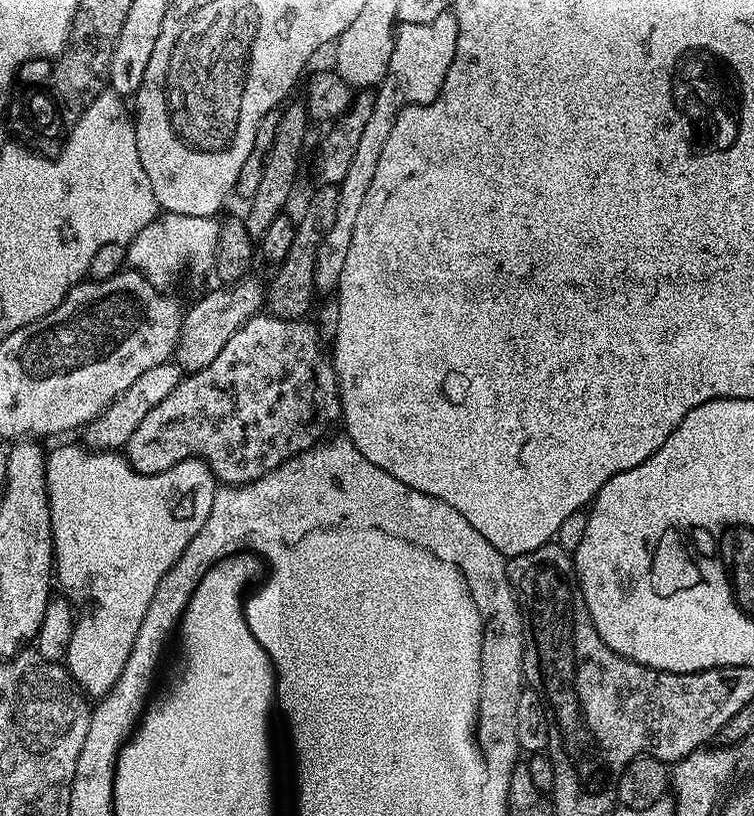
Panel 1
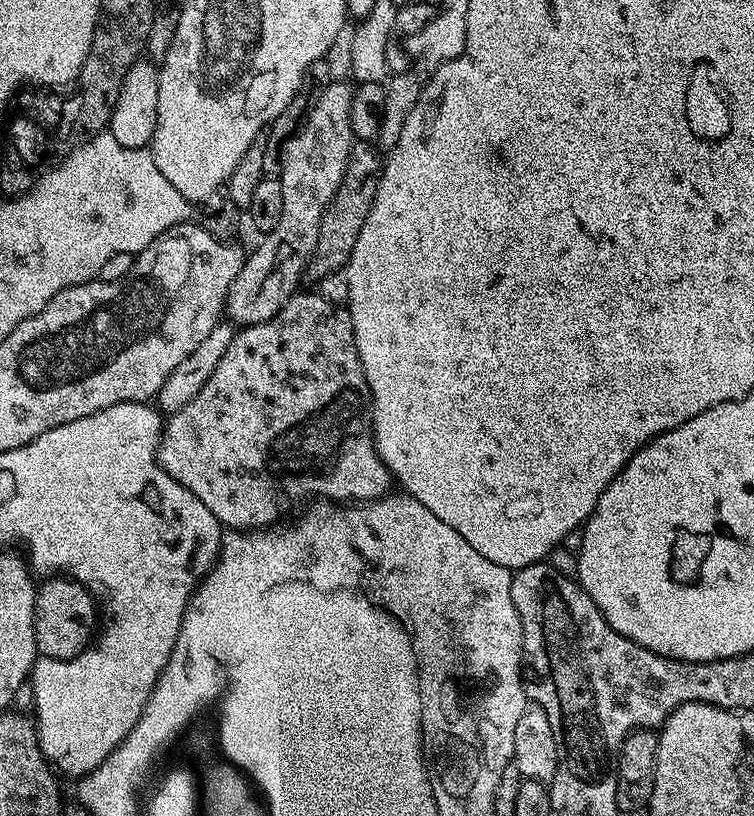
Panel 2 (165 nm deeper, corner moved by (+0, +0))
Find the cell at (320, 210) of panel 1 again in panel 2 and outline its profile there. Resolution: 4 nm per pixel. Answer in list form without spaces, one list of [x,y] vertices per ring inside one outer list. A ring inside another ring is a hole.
[[[366,140],[353,143],[350,158],[346,162],[346,174],[322,214],[322,226],[318,226],[318,246],[314,246],[314,254],[308,259],[306,276],[309,281],[312,279],[312,282],[319,282],[330,274],[347,269],[348,259],[350,254],[354,254],[354,245],[366,222],[366,214],[370,214],[370,206],[380,181],[382,156],[379,154],[375,143]]]

